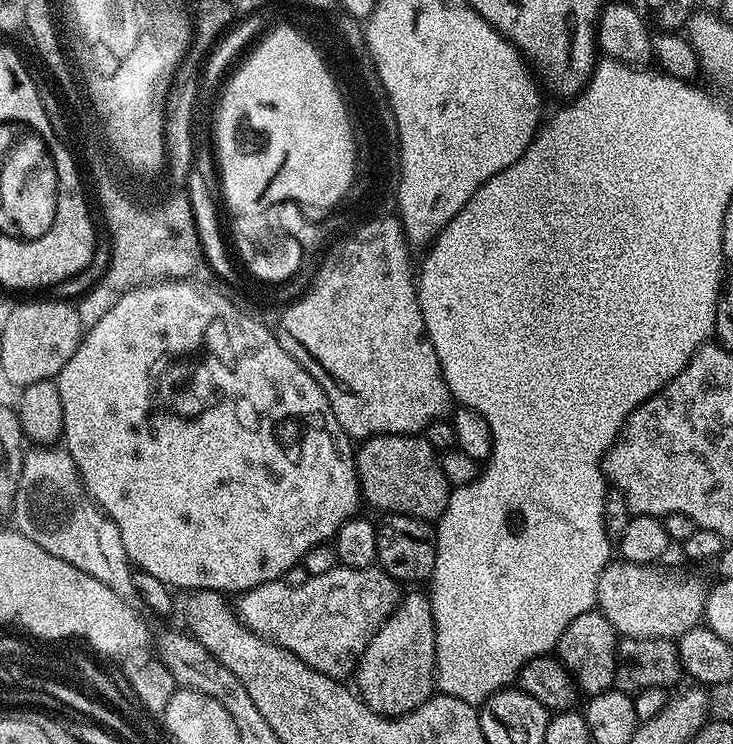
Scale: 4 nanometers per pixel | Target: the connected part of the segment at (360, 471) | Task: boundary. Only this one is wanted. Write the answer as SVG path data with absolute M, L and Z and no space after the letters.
M386 434L372 436L355 449L356 478L365 505L377 508L380 514L413 516L429 522L439 521L446 510L450 485L442 474L440 457L423 435Z

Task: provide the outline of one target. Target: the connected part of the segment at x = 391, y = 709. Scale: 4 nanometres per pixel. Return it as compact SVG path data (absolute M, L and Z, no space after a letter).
M408 590L400 597L396 609L388 615L384 625L370 638L370 646L360 656L360 662L356 665L354 673L355 691L370 710L374 710L379 716L398 717L412 712L422 702L426 702L434 695L436 688L436 627L432 617L432 601L420 590Z

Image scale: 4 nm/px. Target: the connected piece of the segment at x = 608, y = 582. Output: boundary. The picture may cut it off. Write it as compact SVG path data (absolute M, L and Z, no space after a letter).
M616 558L602 570L598 578L596 608L621 637L676 640L704 620L709 585L688 572L667 572L660 567L664 566L632 564Z

